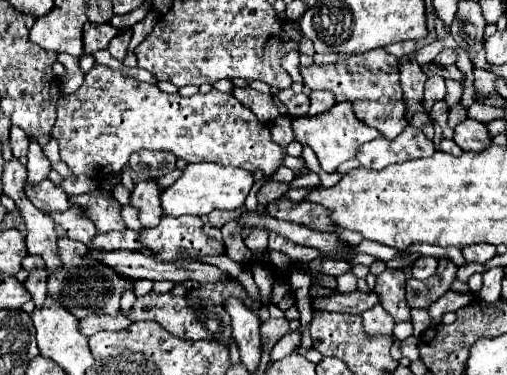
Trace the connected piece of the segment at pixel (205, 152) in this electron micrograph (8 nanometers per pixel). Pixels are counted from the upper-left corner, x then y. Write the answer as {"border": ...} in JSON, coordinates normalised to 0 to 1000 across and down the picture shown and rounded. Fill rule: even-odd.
{"border":[[[183,176],[183,187],[176,197],[168,197],[168,219],[160,224],[160,235],[136,256],[120,256],[116,272],[112,272],[112,325],[101,347],[101,363],[116,379],[116,405],[120,405],[120,427],[144,453],[144,464],[164,464],[164,469],[179,469],[183,480],[199,480],[199,475],[211,475],[211,464],[231,464],[239,459],[247,443],[250,443],[250,427],[262,405],[270,400],[329,400],[329,405],[341,405],[349,421],[361,421],[365,432],[424,432],[424,437],[436,437],[436,443],[464,443],[464,448],[479,448],[487,459],[507,459],[507,453],[519,453],[523,469],[535,469],[542,453],[550,453],[558,443],[558,421],[566,416],[562,395],[554,395],[550,384],[542,384],[535,373],[535,352],[531,352],[531,331],[515,325],[499,299],[491,299],[487,283],[479,283],[460,251],[444,251],[444,245],[432,245],[432,240],[416,240],[412,251],[385,251],[377,261],[361,261],[357,251],[325,251],[318,245],[306,224],[286,224],[286,219],[270,219],[266,208],[250,208],[243,203],[239,192],[231,187],[219,187],[219,181],[207,181],[207,176]]]}

